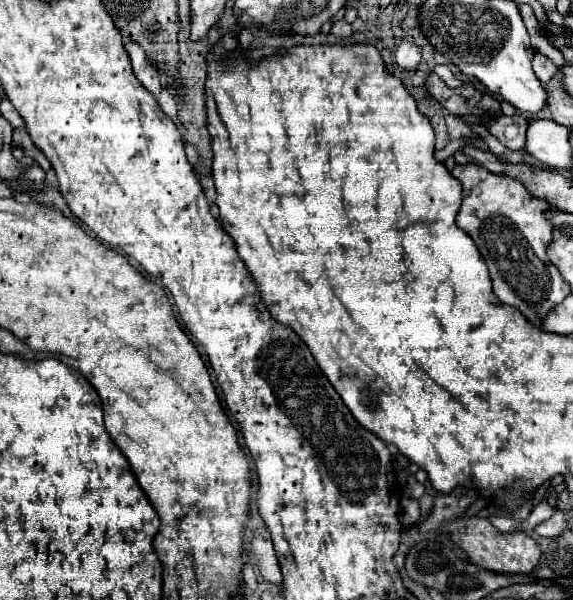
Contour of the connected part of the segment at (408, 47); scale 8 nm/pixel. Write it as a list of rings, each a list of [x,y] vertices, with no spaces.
[[[400,42],[398,50],[396,50],[396,64],[404,70],[416,70],[416,66],[420,64],[422,60],[422,54],[420,50],[416,48],[416,44],[412,42]]]

